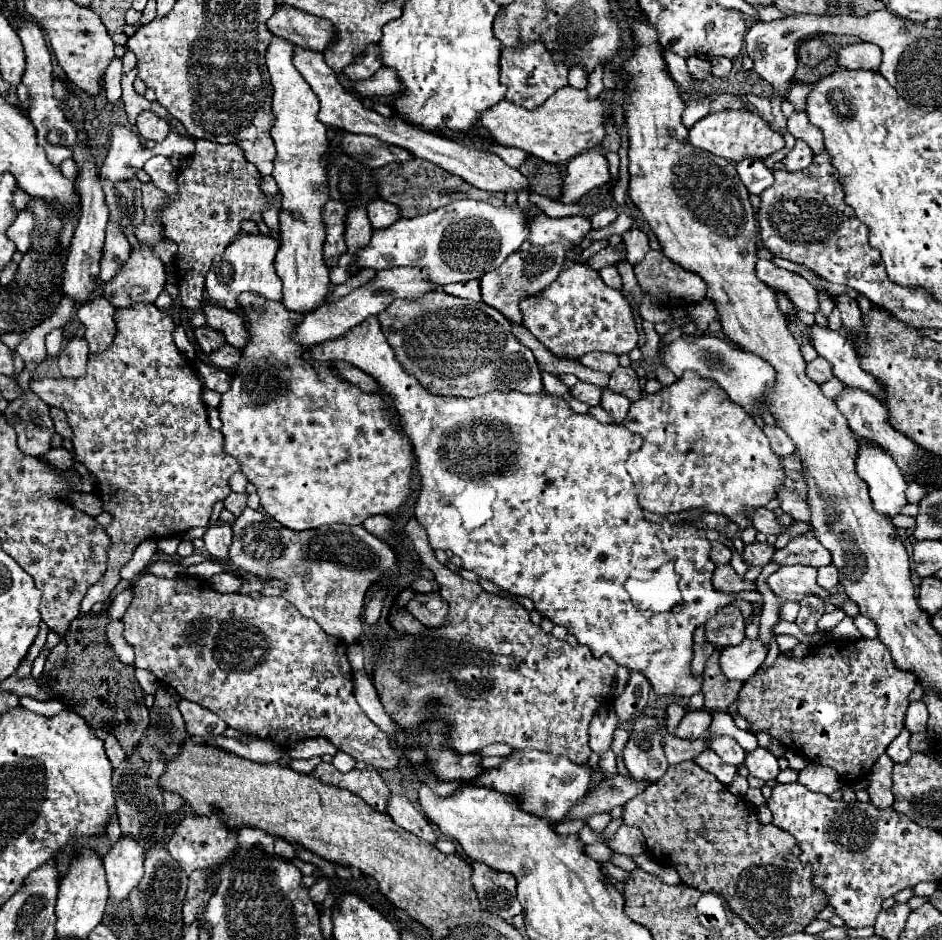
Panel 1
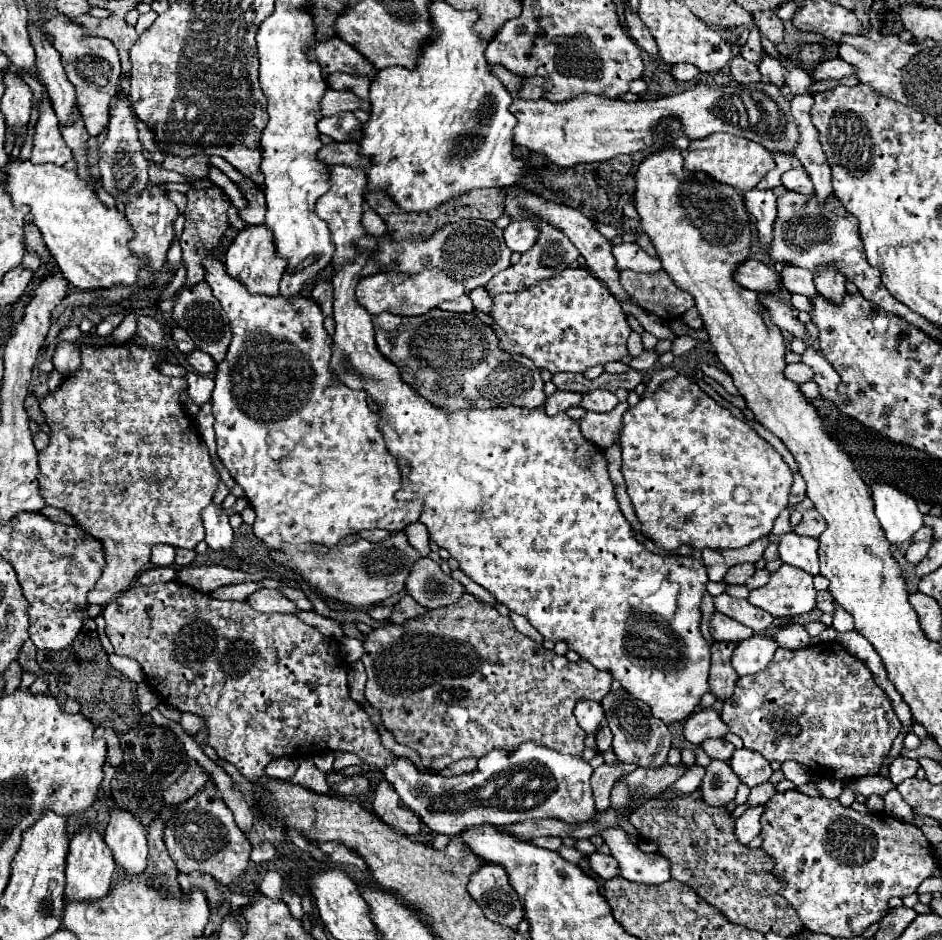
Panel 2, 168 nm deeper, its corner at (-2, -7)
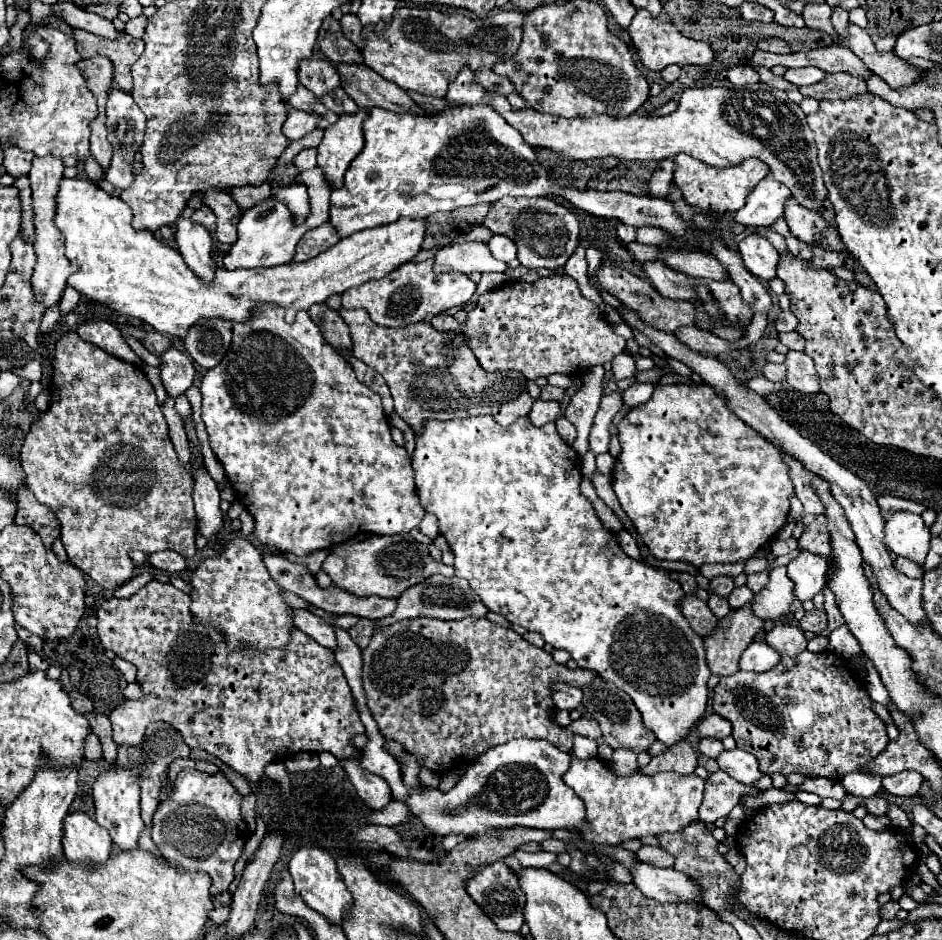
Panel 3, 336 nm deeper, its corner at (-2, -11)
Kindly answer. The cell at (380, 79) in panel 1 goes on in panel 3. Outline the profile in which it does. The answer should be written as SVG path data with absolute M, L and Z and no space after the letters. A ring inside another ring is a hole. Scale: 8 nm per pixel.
M289 110L289 116L283 124L283 136L293 140L303 138L305 134L313 132L317 126L317 114L305 114L301 110Z

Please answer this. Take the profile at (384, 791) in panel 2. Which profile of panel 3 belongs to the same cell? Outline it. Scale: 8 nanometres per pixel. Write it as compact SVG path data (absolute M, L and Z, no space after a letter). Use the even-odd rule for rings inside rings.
M345 758L345 760L341 760L341 766L343 766L345 774L349 776L351 784L355 786L359 798L369 808L381 810L383 806L387 806L391 802L389 784L381 776L363 770L361 764L359 764L359 758Z

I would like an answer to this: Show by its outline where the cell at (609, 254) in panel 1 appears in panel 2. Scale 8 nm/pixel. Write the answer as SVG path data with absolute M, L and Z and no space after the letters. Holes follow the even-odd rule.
M617 242L613 246L613 256L617 262L617 270L633 270L633 272L657 272L661 270L659 258L651 258L641 250L639 244Z

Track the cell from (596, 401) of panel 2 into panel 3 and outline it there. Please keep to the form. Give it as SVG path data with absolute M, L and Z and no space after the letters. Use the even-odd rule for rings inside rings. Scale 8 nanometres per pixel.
M591 366L587 372L583 372L583 388L579 392L575 392L575 396L571 398L567 410L565 410L565 418L577 428L577 440L573 444L573 450L583 456L587 452L587 436L589 436L589 428L593 424L593 418L599 410L599 402L603 396L603 366Z

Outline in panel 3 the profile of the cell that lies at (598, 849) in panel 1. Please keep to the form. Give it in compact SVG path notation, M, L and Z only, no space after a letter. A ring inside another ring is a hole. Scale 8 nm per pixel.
M515 850L513 854L515 854L515 858L521 862L523 868L545 868L545 866L557 862L557 854L551 854L551 852L535 852L535 854L527 854L527 852Z

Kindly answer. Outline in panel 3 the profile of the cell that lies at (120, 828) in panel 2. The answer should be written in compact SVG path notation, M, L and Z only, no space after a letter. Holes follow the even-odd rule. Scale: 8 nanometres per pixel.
M115 764L101 772L93 782L93 802L95 802L95 814L97 822L105 826L113 838L113 842L121 850L133 850L137 848L139 832L143 830L141 820L141 808L139 808L139 770L137 768L117 768Z

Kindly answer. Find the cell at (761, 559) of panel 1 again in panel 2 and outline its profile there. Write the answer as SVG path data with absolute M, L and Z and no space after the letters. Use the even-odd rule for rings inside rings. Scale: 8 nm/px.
M737 564L729 568L729 572L725 574L725 582L727 584L745 584L753 572L755 572L755 564Z

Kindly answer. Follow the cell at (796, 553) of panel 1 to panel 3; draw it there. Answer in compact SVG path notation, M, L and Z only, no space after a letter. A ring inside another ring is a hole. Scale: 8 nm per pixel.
M741 586L741 588L735 588L735 590L727 596L727 602L729 602L729 606L731 606L733 610L737 610L739 606L747 604L751 598L753 598L753 592L751 592L747 586Z

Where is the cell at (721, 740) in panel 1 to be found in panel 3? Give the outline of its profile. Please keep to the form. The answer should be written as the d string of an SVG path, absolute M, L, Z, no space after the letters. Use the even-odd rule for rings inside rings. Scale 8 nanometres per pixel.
M703 738L699 740L699 750L709 756L709 758L717 758L717 754L721 754L725 748L721 744L721 740L715 740L715 738Z

